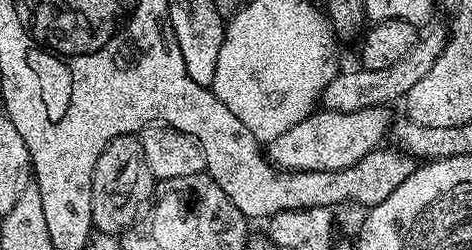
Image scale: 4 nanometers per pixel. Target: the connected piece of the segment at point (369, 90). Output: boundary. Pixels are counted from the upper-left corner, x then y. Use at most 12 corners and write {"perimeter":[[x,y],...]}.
{"perimeter":[[425,29],[390,68],[337,73],[323,109],[358,112],[407,98],[450,37]]}

